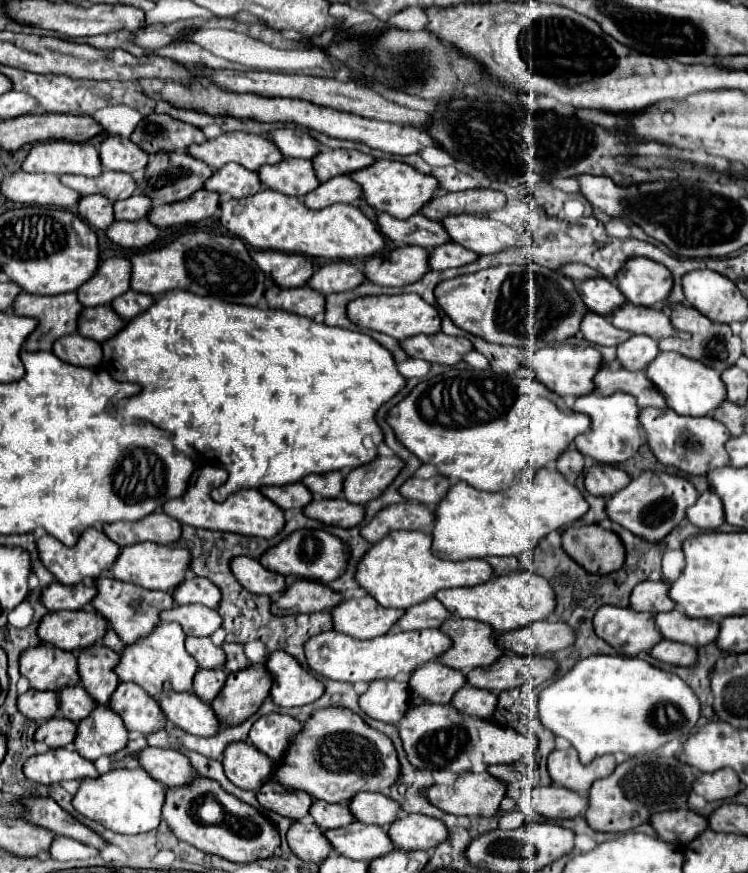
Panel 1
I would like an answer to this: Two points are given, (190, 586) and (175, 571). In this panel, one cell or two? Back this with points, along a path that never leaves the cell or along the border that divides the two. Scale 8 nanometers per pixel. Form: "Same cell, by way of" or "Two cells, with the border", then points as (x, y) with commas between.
Two cells, with the border (172, 592), (173, 589), (176, 589), (177, 585), (179, 585), (179, 583), (187, 576), (187, 573), (189, 573)

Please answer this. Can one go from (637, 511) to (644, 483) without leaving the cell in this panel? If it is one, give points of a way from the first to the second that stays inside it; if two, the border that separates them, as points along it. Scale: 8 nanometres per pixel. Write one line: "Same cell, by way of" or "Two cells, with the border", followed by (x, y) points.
Same cell, by way of (643, 498)

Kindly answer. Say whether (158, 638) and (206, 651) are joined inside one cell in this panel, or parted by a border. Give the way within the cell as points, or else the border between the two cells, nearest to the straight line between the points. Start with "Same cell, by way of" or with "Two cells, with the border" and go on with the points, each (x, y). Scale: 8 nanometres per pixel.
Two cells, with the border (186, 636), (185, 649), (191, 654), (191, 657), (195, 659), (197, 665), (200, 668)

